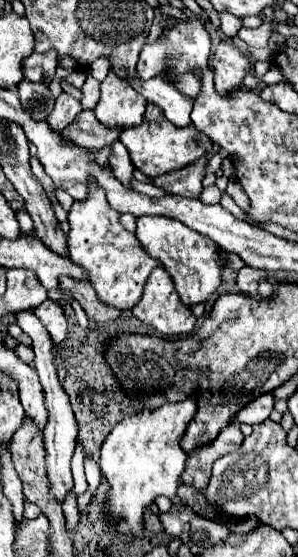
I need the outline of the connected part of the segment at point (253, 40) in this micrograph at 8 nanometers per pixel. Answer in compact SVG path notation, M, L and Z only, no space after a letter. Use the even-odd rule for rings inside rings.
M263 22L256 29L247 29L242 27L237 35L242 39L248 46L261 48L268 45L268 40L271 35L271 31L278 25L277 22L265 23Z

